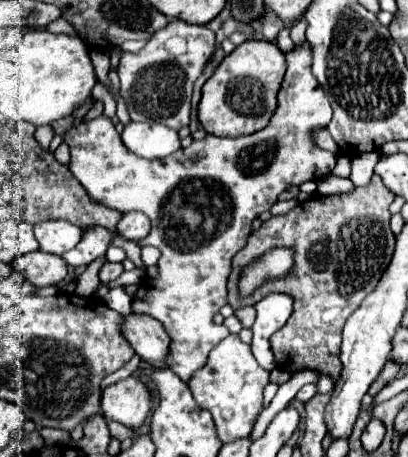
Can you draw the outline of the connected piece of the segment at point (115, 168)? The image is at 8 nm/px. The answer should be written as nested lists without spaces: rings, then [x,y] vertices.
[[[304,43],[302,47],[296,47],[290,55],[286,55],[286,61],[288,71],[278,91],[278,107],[270,123],[252,135],[206,135],[200,141],[192,141],[190,147],[178,149],[178,153],[172,153],[170,157],[158,161],[148,161],[130,153],[130,149],[126,149],[126,145],[122,143],[120,133],[106,115],[100,115],[92,121],[82,121],[64,135],[72,157],[68,169],[94,201],[122,213],[134,209],[142,211],[152,221],[152,229],[148,237],[140,241],[140,245],[158,247],[162,251],[162,257],[158,261],[158,275],[146,277],[140,283],[140,289],[132,299],[132,311],[146,313],[164,325],[170,337],[170,351],[166,363],[184,383],[188,383],[192,375],[208,363],[208,353],[230,333],[224,325],[214,325],[212,317],[220,311],[222,305],[226,305],[226,283],[232,271],[232,257],[240,249],[244,249],[252,233],[252,221],[260,213],[268,211],[288,185],[318,181],[328,175],[336,165],[334,153],[318,149],[310,141],[310,131],[316,127],[326,127],[332,119],[332,107],[328,103],[328,97],[324,95],[324,89],[318,85],[310,69],[310,45]]]

